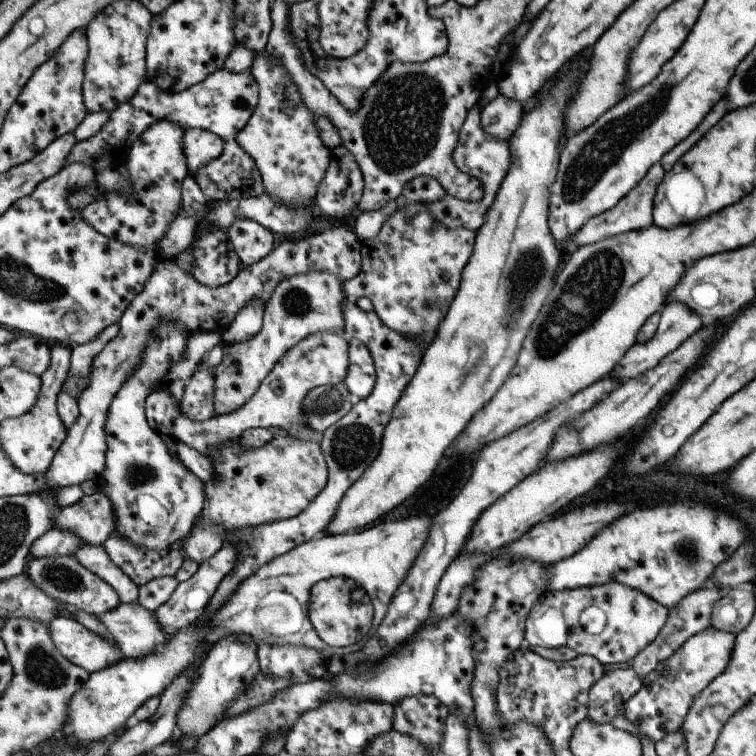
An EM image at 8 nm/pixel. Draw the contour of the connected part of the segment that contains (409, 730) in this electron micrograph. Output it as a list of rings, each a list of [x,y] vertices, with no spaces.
[[[407,696],[393,704],[391,730],[415,738],[430,751],[436,750],[443,738],[446,715],[443,704],[434,696]]]

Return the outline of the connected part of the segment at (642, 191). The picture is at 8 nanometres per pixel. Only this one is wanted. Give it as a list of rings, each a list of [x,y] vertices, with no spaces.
[[[659,162],[652,164],[645,176],[625,195],[611,210],[606,210],[599,216],[587,220],[575,234],[571,234],[569,240],[578,247],[593,244],[601,239],[617,236],[633,230],[646,229],[652,223],[653,196],[657,192],[659,182],[663,180],[664,168]]]

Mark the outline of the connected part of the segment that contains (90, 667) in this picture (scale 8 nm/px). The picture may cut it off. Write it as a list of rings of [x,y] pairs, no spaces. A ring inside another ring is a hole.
[[[57,617],[48,623],[49,636],[59,654],[89,674],[99,672],[122,659],[113,640],[89,632],[79,621]]]

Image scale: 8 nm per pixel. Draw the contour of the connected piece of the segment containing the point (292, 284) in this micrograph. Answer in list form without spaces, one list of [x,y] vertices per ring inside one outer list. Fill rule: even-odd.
[[[307,272],[279,281],[265,303],[261,330],[245,342],[226,345],[221,342],[223,354],[213,376],[214,414],[229,414],[245,404],[275,362],[305,336],[316,332],[343,333],[343,300],[347,297],[342,282],[327,272]]]

